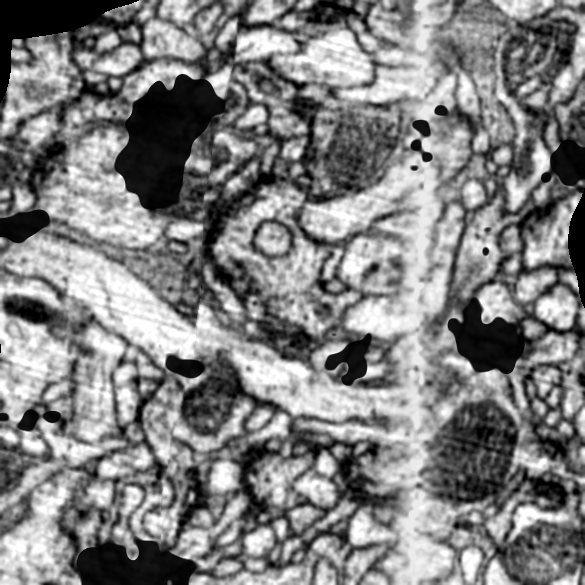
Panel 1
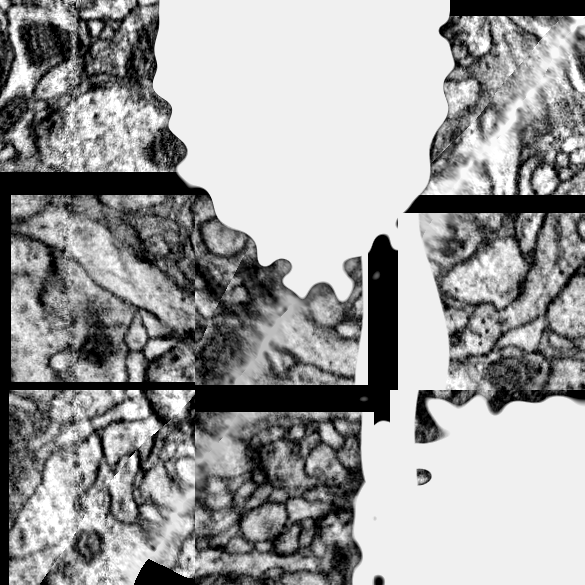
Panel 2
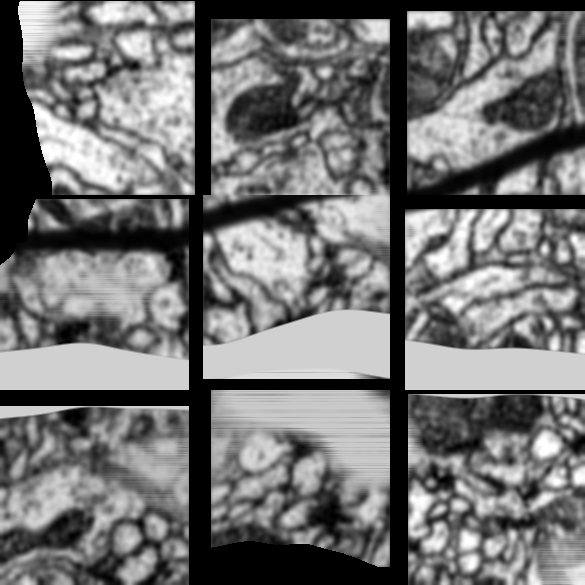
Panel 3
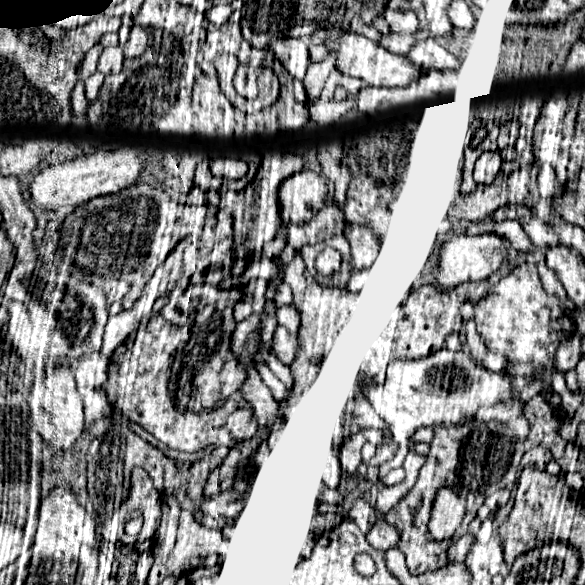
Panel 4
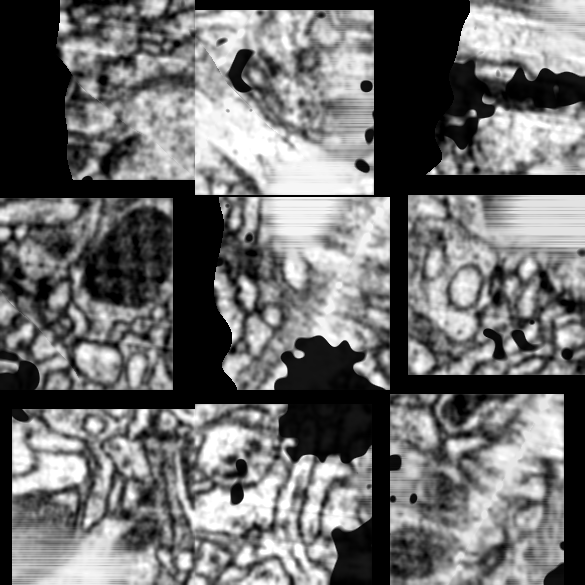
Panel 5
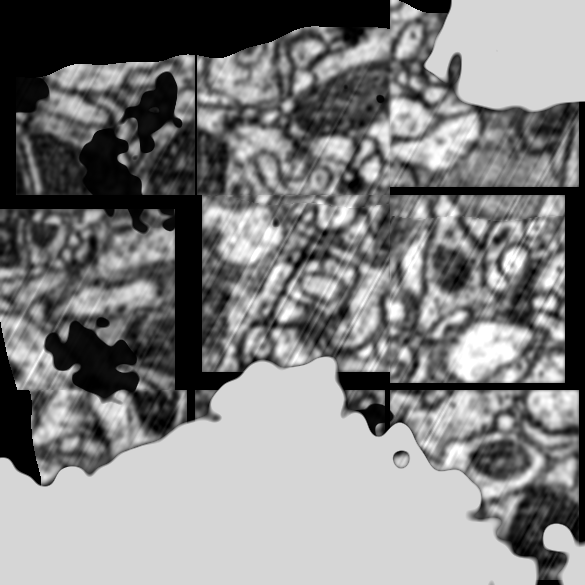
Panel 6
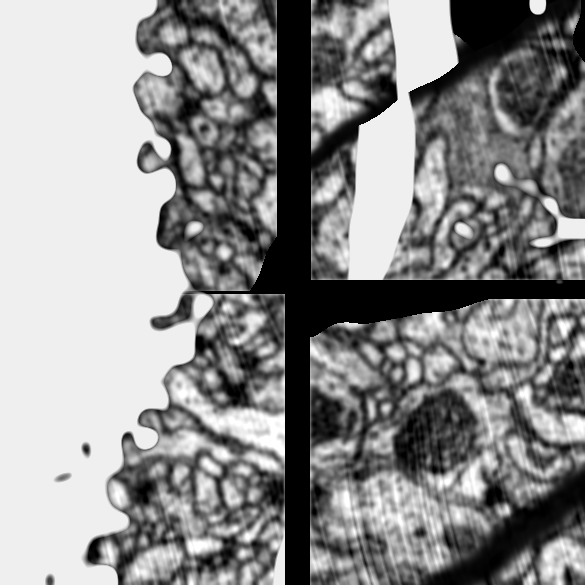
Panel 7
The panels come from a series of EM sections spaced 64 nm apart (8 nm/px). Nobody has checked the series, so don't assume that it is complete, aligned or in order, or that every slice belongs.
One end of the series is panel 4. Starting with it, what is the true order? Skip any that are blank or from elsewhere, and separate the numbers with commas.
4, 6, 7, 2, 1, 5, 3

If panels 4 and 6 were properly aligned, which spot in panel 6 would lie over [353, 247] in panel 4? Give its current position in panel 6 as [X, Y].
[423, 357]

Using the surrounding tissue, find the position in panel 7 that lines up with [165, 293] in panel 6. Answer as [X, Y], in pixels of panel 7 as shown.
[393, 556]

